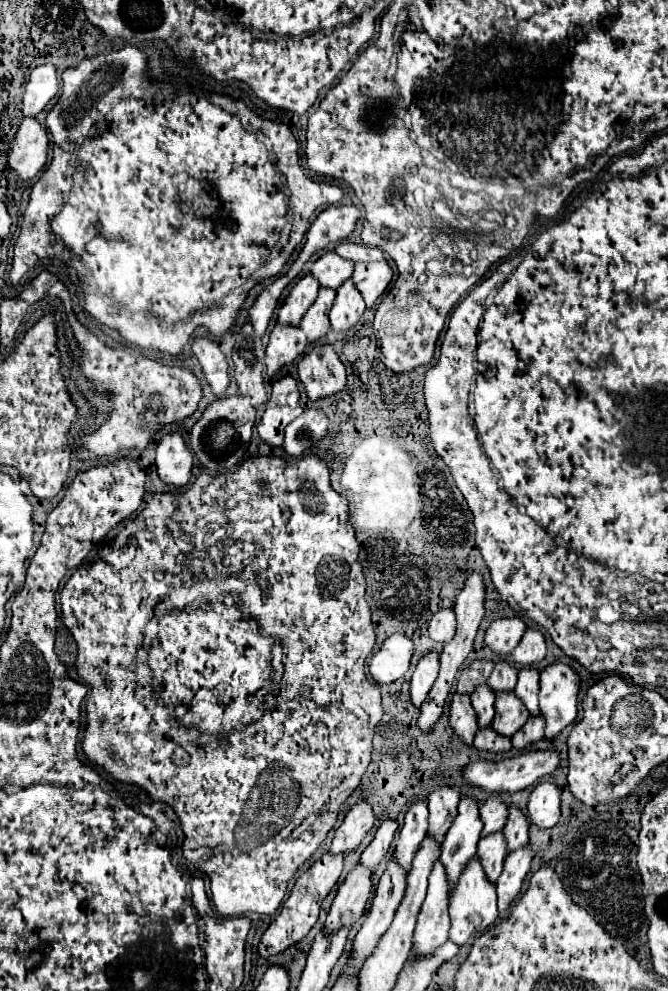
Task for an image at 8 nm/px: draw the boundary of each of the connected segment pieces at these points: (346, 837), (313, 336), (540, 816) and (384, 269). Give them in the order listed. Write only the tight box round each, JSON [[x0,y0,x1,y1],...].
[[330,799,376,855],[300,287,336,341],[528,781,560,829],[352,261,392,307]]

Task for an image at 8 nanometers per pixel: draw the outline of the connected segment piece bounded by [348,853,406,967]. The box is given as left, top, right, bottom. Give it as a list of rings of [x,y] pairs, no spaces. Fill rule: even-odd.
[[[392,853],[388,857],[386,871],[380,875],[380,881],[376,885],[372,905],[366,911],[364,923],[354,939],[354,949],[348,961],[352,963],[352,967],[358,967],[358,961],[368,959],[372,947],[376,947],[376,939],[380,939],[380,935],[384,935],[386,927],[392,923],[392,915],[400,905],[404,887],[406,887],[406,871],[404,867],[398,865],[396,855]]]

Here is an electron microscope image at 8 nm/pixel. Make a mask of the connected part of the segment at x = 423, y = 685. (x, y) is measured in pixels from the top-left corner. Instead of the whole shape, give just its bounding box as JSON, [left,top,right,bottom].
[410,649,438,707]

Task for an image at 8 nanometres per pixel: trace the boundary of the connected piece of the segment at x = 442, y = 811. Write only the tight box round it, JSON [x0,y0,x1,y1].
[428,785,460,841]

